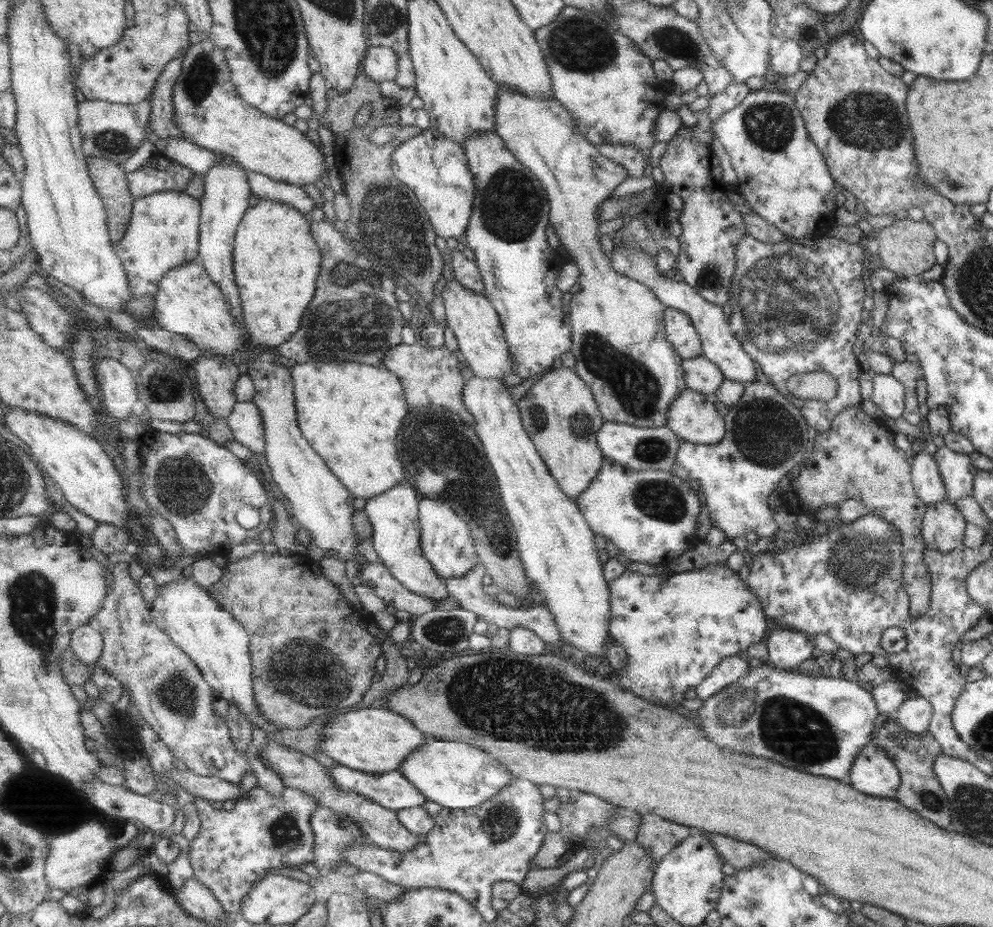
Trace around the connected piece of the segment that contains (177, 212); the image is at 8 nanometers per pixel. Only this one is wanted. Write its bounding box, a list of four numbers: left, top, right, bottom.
[116,191,202,297]

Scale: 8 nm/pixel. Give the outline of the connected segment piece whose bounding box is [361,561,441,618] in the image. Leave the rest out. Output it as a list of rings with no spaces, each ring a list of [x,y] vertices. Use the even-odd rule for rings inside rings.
[[[384,562],[361,564],[361,580],[364,585],[373,588],[387,606],[398,611],[406,611],[414,618],[434,612],[441,601],[430,599],[408,589],[400,580],[396,579]]]

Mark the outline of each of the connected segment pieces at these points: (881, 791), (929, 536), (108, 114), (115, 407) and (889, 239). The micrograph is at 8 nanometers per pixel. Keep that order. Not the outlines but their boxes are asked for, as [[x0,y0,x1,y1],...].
[[850,742,901,799],[922,500,967,553],[80,96,154,165],[96,355,141,420],[871,217,937,278]]

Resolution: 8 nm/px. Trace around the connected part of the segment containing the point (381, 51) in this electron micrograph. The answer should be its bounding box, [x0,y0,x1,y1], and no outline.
[363,45,399,84]

